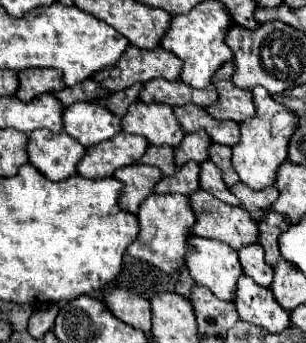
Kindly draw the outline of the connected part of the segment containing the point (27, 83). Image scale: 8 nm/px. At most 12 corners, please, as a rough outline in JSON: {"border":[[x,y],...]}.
{"border":[[52,68],[18,72],[16,96],[30,102],[40,94],[66,88]]}

